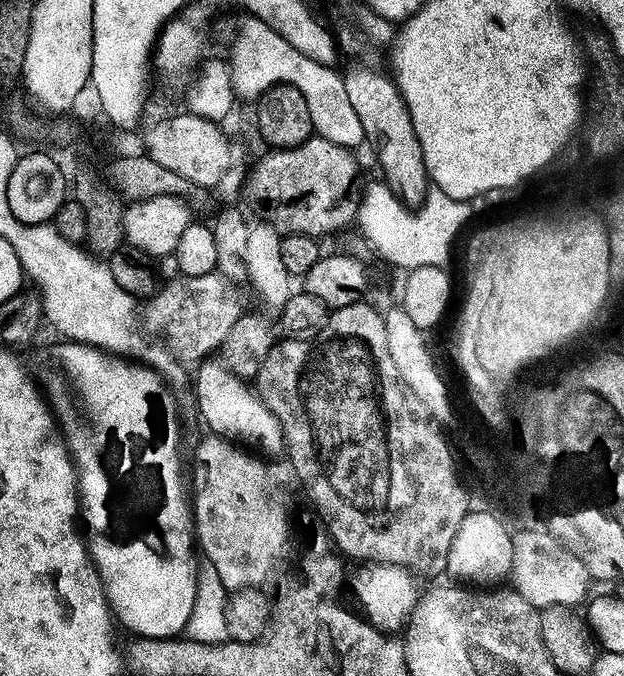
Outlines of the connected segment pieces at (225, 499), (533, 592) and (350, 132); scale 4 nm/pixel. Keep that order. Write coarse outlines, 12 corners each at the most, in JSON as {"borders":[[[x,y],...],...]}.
{"borders":[[[194,450],[193,531],[221,581],[271,590],[294,545],[266,466]],[[547,529],[513,533],[509,583],[535,607],[581,605],[580,558]],[[257,16],[239,21],[226,56],[231,89],[300,95],[315,135],[364,144],[333,67],[298,54]]]}

